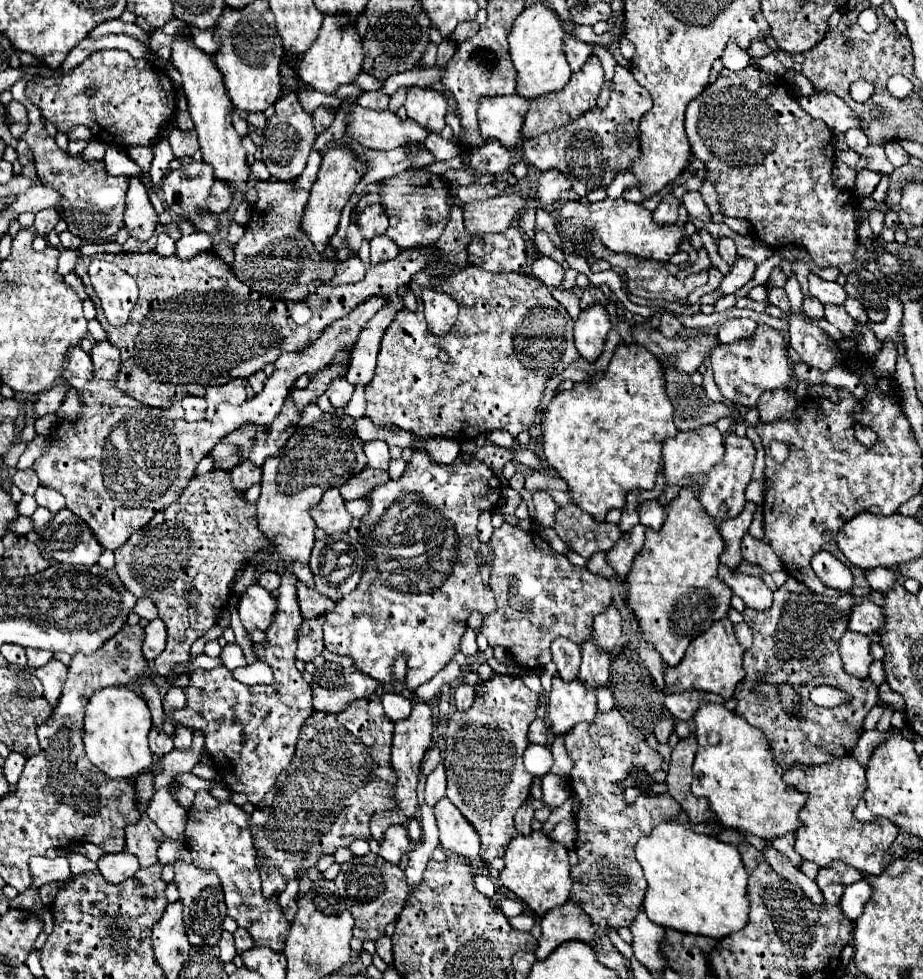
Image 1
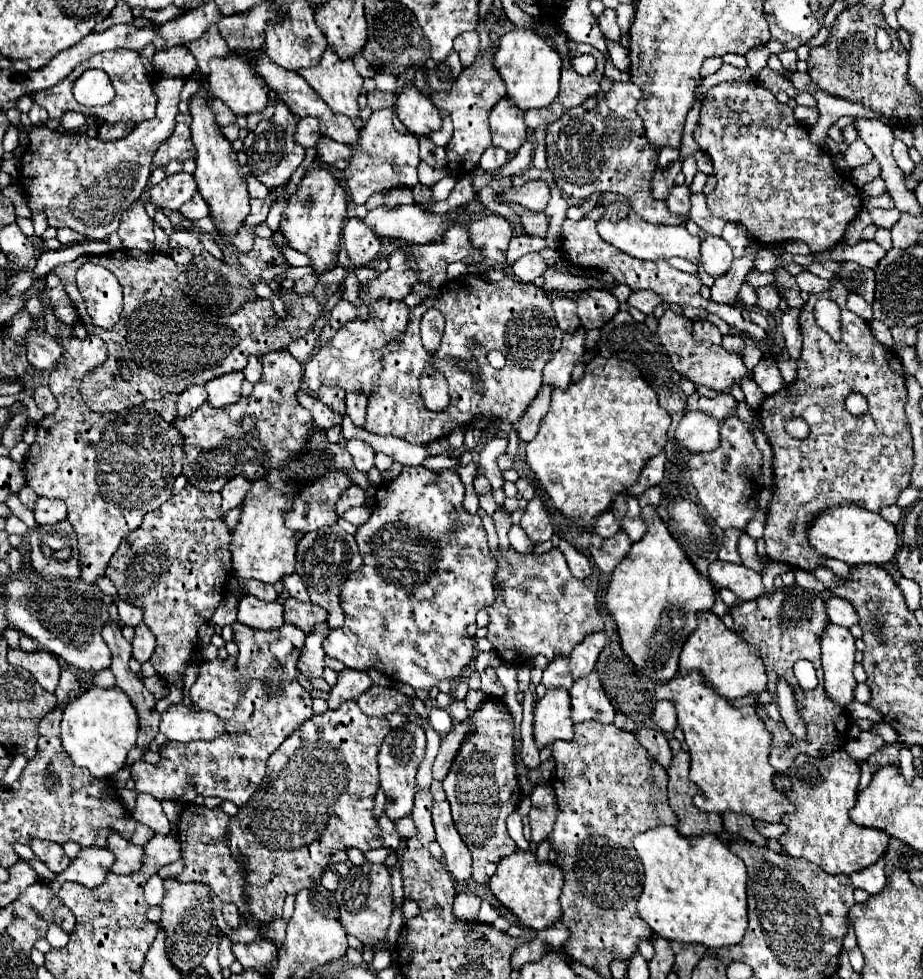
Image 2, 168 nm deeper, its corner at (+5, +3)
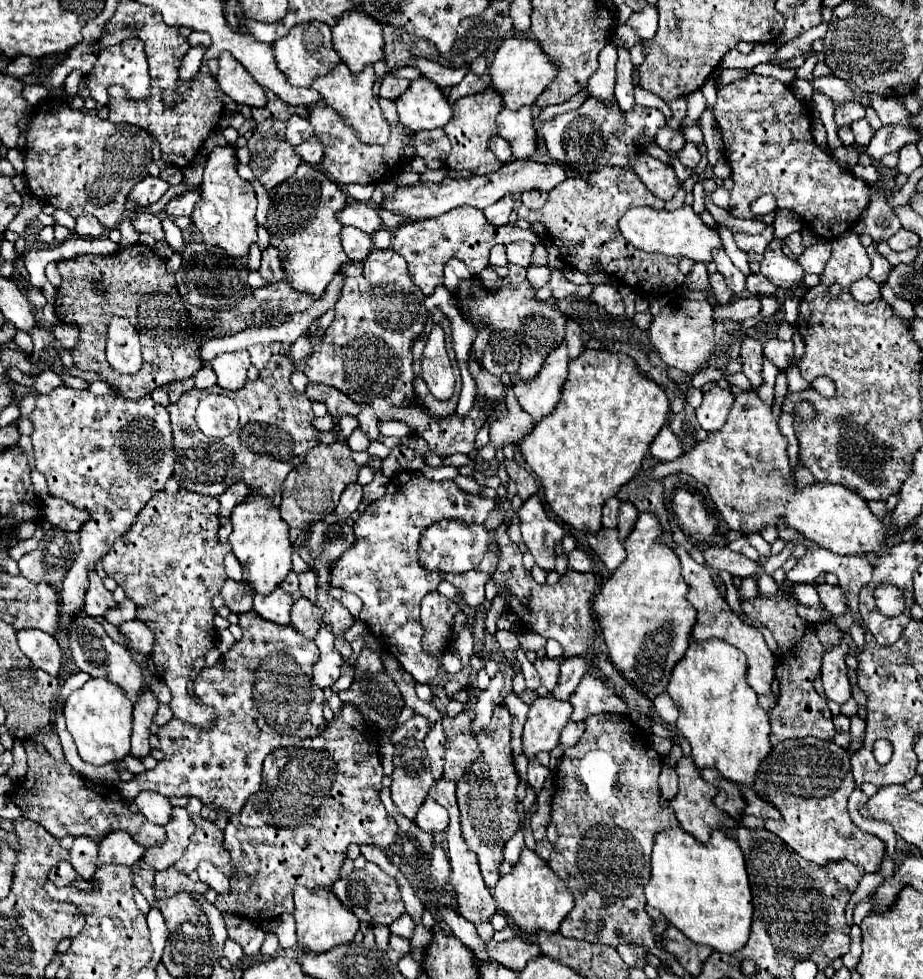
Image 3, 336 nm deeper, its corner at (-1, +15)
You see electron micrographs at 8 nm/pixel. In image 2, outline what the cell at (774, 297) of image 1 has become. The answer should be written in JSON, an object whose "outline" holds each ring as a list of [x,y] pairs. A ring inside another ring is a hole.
{"outline":[[[760,286],[756,290],[756,294],[758,294],[758,300],[760,300],[760,308],[764,308],[768,312],[778,310],[780,296],[778,296],[778,290],[774,286]]]}

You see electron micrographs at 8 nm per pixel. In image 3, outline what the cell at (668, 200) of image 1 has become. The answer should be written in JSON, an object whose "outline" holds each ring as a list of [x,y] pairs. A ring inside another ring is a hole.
{"outline":[[[662,126],[662,128],[658,128],[656,142],[658,142],[658,146],[660,146],[662,150],[672,152],[674,156],[676,156],[678,150],[682,150],[682,146],[686,144],[682,130],[672,130],[670,126]]]}

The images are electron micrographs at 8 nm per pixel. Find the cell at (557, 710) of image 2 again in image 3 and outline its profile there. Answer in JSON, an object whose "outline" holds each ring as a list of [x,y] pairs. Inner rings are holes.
{"outline":[[[540,696],[530,704],[522,734],[522,752],[532,760],[538,752],[550,752],[558,746],[562,728],[570,722],[570,704]]]}

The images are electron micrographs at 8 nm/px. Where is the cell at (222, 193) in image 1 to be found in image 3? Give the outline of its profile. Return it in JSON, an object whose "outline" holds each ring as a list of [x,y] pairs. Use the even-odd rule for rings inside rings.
{"outline":[[[200,190],[194,192],[184,192],[176,198],[172,198],[166,206],[164,206],[164,214],[166,216],[190,216],[190,212],[194,210],[194,204],[200,200]]]}

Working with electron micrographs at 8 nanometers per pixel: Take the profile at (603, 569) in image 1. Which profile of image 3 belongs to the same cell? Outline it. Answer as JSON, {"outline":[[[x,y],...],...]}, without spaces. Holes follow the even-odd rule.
{"outline":[[[578,548],[568,554],[568,564],[570,564],[570,570],[574,570],[574,572],[590,572],[590,566],[592,566],[586,552],[578,550]]]}

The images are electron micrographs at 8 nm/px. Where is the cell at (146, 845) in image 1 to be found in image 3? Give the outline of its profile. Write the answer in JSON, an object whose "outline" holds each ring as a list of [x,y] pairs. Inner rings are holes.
{"outline":[[[110,832],[100,842],[98,850],[98,868],[106,864],[124,864],[132,866],[136,860],[140,860],[144,854],[144,848],[140,844],[134,844],[134,840],[126,832]]]}

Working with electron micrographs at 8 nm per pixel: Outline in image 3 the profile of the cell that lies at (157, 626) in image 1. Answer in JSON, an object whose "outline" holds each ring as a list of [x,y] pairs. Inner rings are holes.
{"outline":[[[140,620],[126,622],[118,626],[118,632],[126,638],[126,648],[140,652],[140,654],[150,654],[150,648],[154,646],[154,634],[144,628]]]}

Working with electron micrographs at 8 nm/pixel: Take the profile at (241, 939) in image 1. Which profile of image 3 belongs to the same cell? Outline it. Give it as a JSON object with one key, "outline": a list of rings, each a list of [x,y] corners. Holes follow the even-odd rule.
{"outline":[[[200,862],[196,872],[198,872],[200,880],[206,882],[216,892],[230,892],[230,888],[228,888],[228,876],[218,866],[214,866],[210,862]]]}

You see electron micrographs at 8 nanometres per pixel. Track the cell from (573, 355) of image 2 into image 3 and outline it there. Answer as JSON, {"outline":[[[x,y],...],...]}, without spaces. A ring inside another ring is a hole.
{"outline":[[[560,344],[546,356],[536,378],[532,380],[518,378],[512,384],[520,408],[532,416],[534,424],[538,424],[544,416],[554,412],[560,400],[558,396],[562,392],[562,382],[566,380],[566,372],[568,372],[568,350],[566,344]]]}

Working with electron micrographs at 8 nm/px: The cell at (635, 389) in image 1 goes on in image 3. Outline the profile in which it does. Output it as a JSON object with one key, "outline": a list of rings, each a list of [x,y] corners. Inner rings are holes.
{"outline":[[[588,348],[570,362],[558,408],[520,442],[520,452],[528,468],[540,478],[544,498],[554,514],[576,530],[598,532],[598,528],[602,528],[602,506],[608,498],[616,496],[620,486],[638,474],[642,458],[650,452],[648,448],[658,436],[660,428],[666,424],[668,414],[670,402],[666,392],[638,372],[628,356]]]}

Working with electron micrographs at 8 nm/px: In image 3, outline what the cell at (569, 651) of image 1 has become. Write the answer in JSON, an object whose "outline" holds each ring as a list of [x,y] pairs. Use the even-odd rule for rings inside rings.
{"outline":[[[538,658],[534,662],[534,668],[540,676],[542,686],[550,692],[550,688],[554,688],[556,680],[558,680],[558,660],[550,660],[550,658]]]}

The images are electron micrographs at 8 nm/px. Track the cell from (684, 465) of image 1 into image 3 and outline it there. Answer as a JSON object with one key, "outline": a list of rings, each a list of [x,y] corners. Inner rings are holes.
{"outline":[[[714,386],[710,392],[704,394],[702,404],[696,408],[696,418],[700,426],[706,432],[714,432],[722,428],[732,404],[734,404],[734,392],[730,388],[726,390],[726,388]]]}

